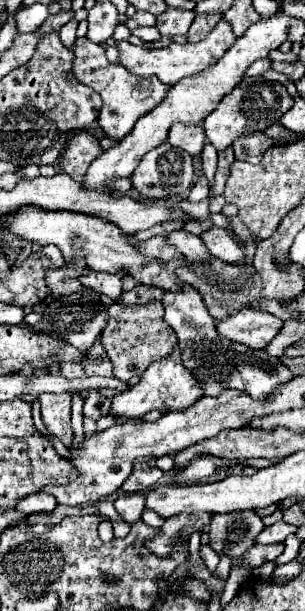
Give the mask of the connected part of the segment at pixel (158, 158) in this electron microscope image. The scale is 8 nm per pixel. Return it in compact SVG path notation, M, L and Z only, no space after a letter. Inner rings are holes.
M164 142L140 160L130 180L144 198L184 196L194 180L192 156Z

